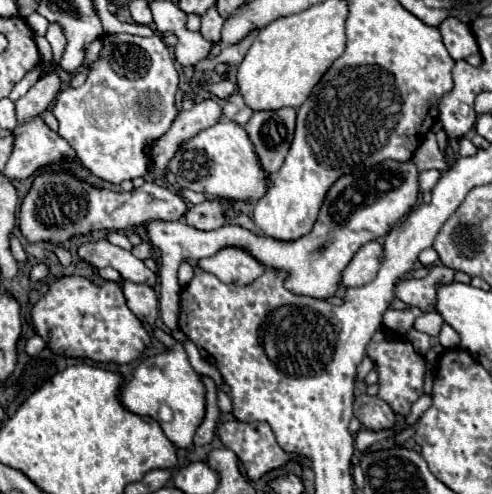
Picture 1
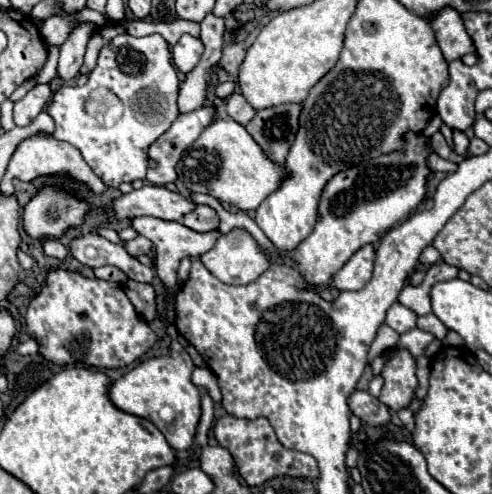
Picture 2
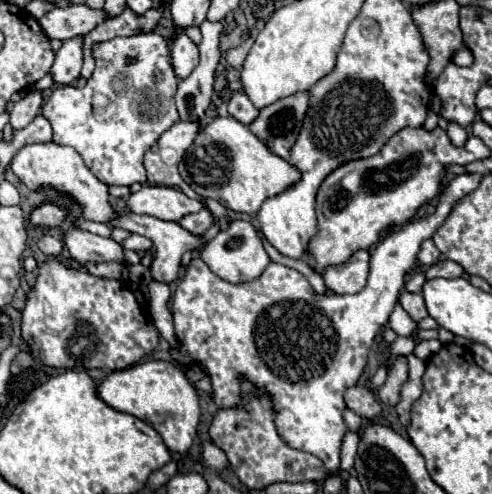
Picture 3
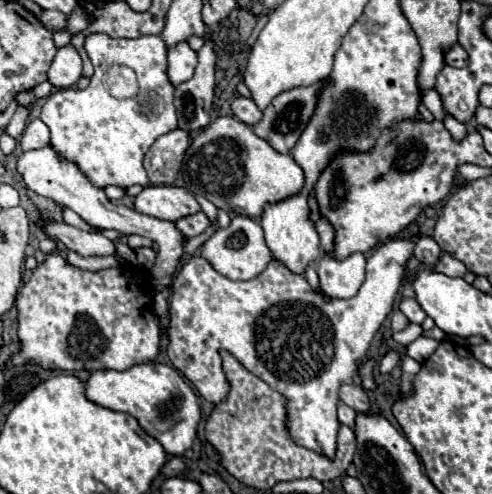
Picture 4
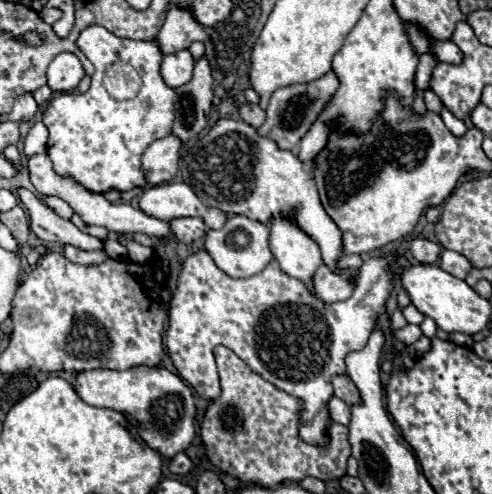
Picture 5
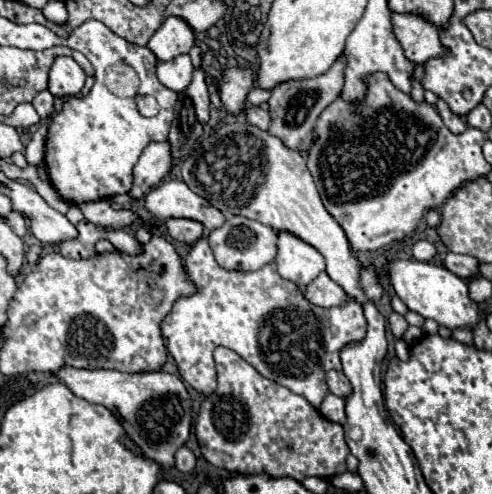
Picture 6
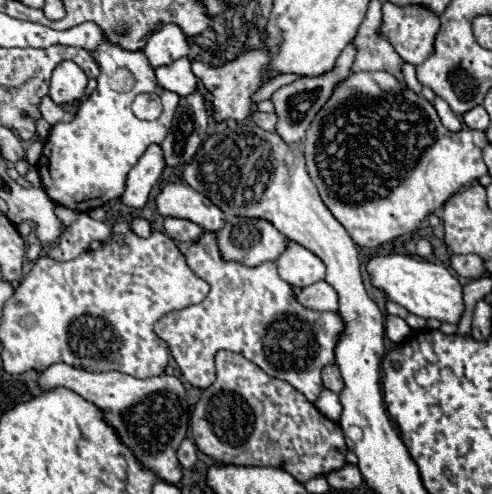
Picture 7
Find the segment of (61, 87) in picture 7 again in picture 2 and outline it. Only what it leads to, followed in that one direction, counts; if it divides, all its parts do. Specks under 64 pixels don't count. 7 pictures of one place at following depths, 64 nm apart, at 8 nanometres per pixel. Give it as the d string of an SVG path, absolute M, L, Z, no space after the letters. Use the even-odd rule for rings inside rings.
M80 24L72 30L68 40L60 46L60 58L58 58L58 76L62 80L72 80L78 76L78 70L84 60L86 44L96 30L94 24Z

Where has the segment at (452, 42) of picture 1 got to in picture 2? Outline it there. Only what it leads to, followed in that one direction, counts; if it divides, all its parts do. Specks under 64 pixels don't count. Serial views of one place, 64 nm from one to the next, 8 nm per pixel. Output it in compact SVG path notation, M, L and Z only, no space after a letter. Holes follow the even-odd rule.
M452 6L442 8L432 18L428 18L428 24L436 34L436 44L442 50L442 56L446 62L458 60L460 56L474 52L472 40L466 34L466 28L464 28L462 18L456 12L456 8L452 8Z

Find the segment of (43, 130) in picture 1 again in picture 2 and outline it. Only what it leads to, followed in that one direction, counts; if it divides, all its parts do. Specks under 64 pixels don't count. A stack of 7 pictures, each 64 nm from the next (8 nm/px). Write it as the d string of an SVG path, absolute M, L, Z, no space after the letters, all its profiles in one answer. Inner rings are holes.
M38 134L34 138L28 138L28 140L22 140L20 146L16 148L10 164L8 164L8 170L6 170L6 184L8 180L22 180L22 182L32 182L40 176L64 176L64 178L70 178L78 184L86 184L88 190L94 194L94 196L100 196L106 192L106 184L92 172L92 168L88 168L88 164L84 162L84 158L80 156L80 150L76 150L72 144L66 144L66 142L60 142L52 136L44 136L44 134Z

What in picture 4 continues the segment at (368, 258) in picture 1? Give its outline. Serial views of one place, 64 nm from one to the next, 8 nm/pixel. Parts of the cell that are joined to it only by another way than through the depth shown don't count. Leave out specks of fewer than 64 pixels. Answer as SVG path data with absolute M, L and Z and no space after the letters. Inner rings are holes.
M352 254L344 260L322 256L318 262L320 292L326 298L352 298L364 282L364 254Z

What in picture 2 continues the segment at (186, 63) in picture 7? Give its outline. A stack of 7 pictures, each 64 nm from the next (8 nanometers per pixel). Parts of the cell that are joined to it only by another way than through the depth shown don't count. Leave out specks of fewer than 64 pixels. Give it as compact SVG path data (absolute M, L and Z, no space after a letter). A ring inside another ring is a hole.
M184 34L178 44L172 48L172 58L174 58L174 64L180 72L188 74L200 60L200 54L202 54L204 46L198 38L192 38L188 34Z

